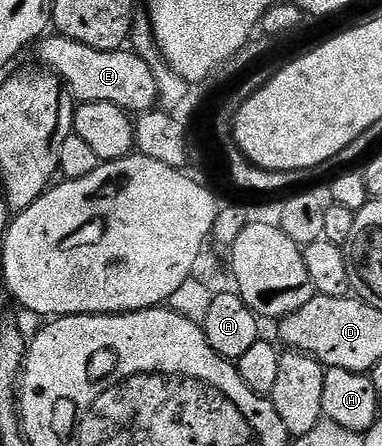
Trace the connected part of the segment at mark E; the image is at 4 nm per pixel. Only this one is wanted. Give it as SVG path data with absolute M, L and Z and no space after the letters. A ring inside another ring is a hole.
M59 34L41 39L39 63L52 69L77 101L110 102L129 114L151 112L157 107L160 91L151 66L132 50L103 52Z

